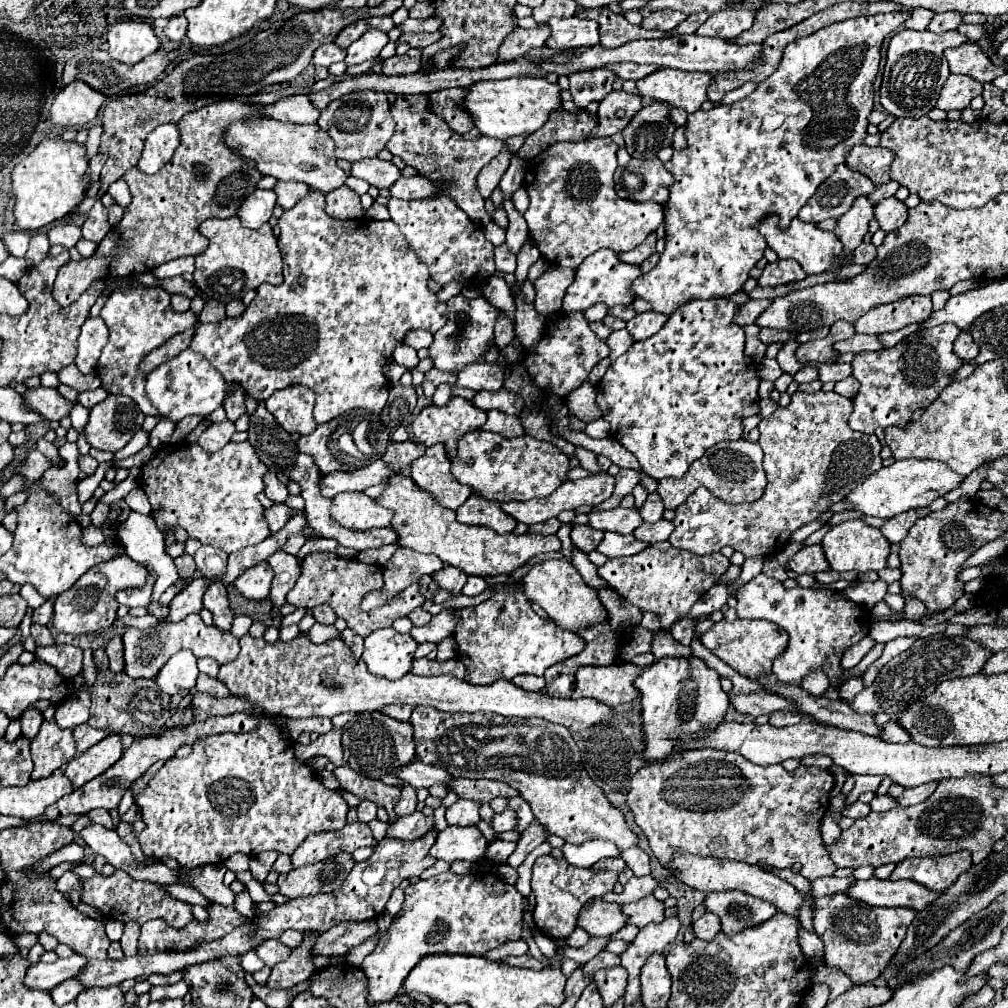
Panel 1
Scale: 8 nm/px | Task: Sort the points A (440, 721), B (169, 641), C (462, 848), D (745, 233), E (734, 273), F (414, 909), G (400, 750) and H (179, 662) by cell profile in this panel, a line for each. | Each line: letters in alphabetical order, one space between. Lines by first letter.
A
B
C
D E
F
G
H

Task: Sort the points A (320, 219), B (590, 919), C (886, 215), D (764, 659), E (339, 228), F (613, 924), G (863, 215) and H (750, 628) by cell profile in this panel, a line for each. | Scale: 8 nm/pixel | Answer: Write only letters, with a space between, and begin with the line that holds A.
A E
B F
C
D H
G

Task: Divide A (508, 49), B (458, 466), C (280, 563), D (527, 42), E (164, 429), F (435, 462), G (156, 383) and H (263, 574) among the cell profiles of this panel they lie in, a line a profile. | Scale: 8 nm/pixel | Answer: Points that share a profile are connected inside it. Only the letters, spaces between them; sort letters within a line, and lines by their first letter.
A D
B
C
E
F
G
H

